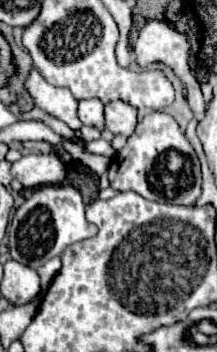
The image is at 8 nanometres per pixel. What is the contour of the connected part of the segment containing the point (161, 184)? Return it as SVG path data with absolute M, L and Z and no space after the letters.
M151 112L137 124L127 146L111 160L109 182L115 192L133 190L153 202L191 206L201 196L199 158L179 124L169 114Z

